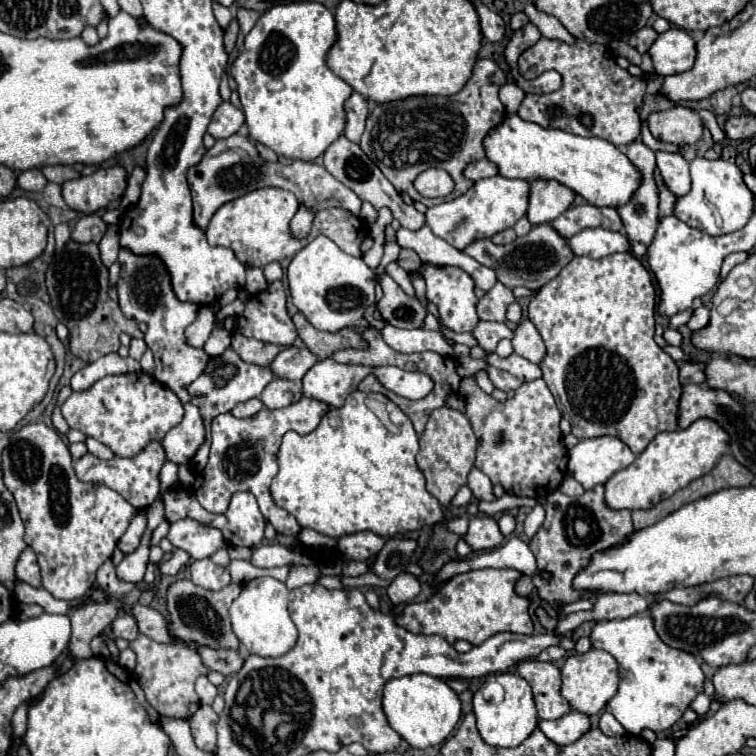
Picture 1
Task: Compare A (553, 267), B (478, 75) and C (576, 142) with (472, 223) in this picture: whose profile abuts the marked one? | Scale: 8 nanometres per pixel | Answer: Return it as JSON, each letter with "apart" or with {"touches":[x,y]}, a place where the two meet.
{"A":{"touches":[475,240]},"B":{"touches":[453,198]},"C":{"touches":[513,178]}}

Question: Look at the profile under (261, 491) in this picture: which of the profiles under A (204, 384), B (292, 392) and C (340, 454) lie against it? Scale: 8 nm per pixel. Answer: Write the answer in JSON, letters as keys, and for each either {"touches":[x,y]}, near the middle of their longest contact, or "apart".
{"A":{"touches":[210,439]},"B":{"touches":[283,406]},"C":{"touches":[277,467]}}

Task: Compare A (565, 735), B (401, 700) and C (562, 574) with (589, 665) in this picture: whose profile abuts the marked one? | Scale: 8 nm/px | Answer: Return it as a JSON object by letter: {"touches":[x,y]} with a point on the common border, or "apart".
{"A":{"touches":[582,712]},"B":"apart","C":"apart"}

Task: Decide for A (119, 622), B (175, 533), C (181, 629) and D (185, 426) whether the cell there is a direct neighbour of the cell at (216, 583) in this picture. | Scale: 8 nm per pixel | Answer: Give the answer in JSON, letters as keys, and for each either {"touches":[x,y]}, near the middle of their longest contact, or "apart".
{"A":"apart","B":{"touches":[200,558]},"C":{"touches":[209,588]},"D":"apart"}

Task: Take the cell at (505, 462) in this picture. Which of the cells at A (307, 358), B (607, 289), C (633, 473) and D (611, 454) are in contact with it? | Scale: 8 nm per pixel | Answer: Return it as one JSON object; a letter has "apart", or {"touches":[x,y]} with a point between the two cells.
{"A":"apart","B":{"touches":[552,396]},"C":"apart","D":{"touches":[567,462]}}

